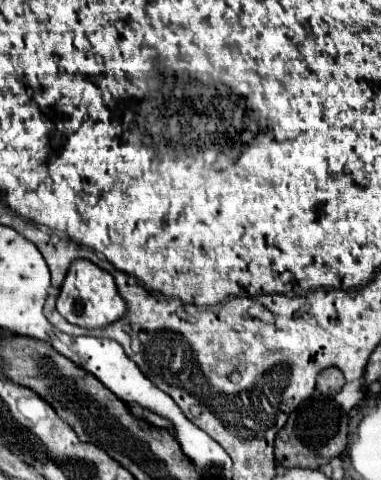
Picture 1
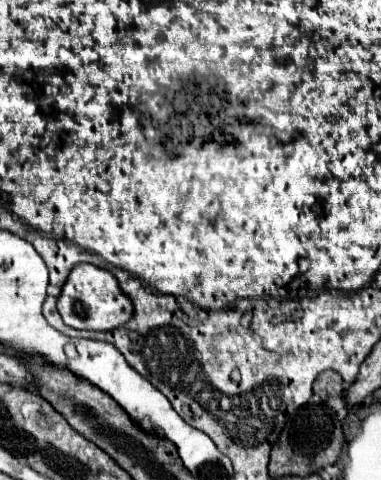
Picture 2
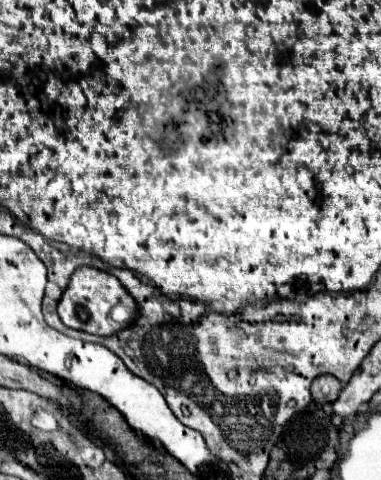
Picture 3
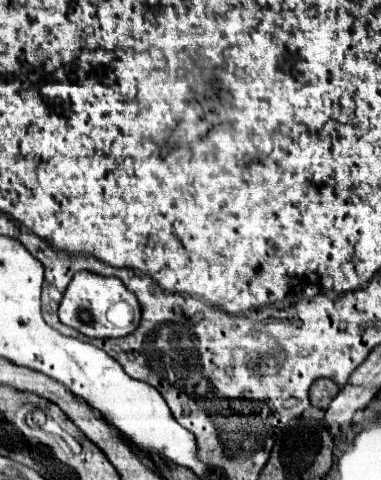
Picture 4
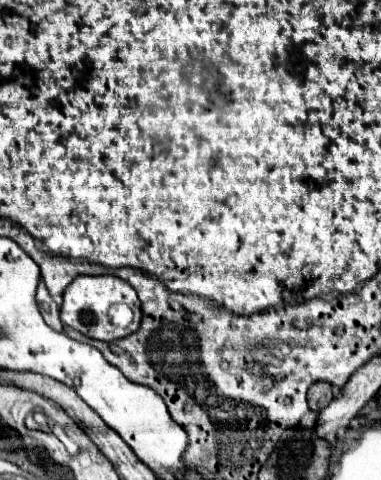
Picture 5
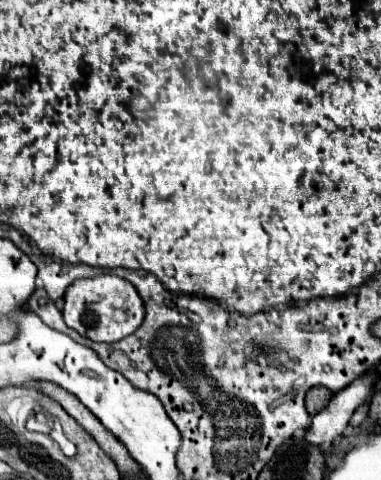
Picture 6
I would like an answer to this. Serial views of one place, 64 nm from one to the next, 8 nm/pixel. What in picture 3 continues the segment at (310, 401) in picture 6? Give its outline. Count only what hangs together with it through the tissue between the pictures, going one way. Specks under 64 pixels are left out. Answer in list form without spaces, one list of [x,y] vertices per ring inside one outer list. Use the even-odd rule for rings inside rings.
[[[328,374],[318,376],[318,378],[312,382],[312,388],[310,388],[312,400],[314,400],[316,404],[334,402],[336,396],[340,394],[340,390],[342,390],[342,384],[340,384],[334,376],[328,376]]]

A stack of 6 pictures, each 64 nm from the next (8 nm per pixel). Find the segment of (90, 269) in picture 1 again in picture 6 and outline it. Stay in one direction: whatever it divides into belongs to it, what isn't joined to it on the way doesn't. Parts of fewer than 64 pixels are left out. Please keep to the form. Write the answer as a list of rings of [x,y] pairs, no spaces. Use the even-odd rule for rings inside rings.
[[[104,274],[104,276],[94,276],[94,278],[84,278],[84,280],[76,280],[64,294],[64,322],[74,328],[80,336],[86,336],[94,342],[118,342],[126,336],[130,336],[144,320],[144,302],[138,294],[138,290],[124,278],[112,276],[112,274]],[[114,310],[122,310],[126,312],[126,320],[124,322],[116,322],[112,318]]]

